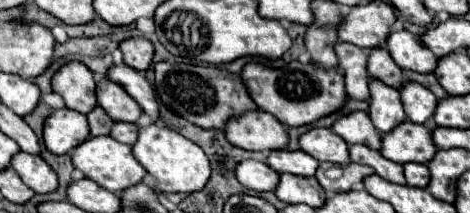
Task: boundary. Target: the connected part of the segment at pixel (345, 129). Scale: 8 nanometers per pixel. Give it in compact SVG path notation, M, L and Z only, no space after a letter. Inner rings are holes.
M355 111L347 117L341 117L339 121L335 121L333 131L339 137L343 137L349 145L361 143L375 151L381 149L381 135L379 135L379 131L375 131L369 115L363 111Z

